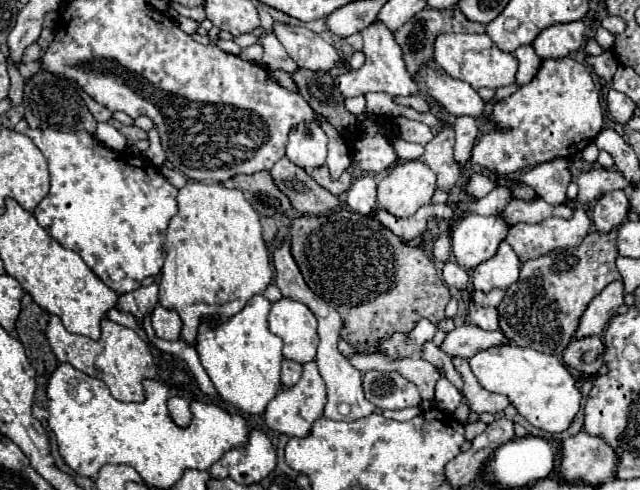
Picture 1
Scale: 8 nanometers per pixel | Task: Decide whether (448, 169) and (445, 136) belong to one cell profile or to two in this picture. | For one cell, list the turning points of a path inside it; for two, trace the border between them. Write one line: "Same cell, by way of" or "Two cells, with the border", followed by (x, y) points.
Same cell, by way of (439, 168), (438, 143)

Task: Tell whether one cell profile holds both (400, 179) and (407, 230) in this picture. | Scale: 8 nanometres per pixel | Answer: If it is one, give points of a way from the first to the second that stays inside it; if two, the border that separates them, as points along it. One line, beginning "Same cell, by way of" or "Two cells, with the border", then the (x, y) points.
Two cells, with the border (377, 207), (387, 210), (398, 218), (407, 218), (408, 216), (413, 216), (422, 206), (431, 204)

